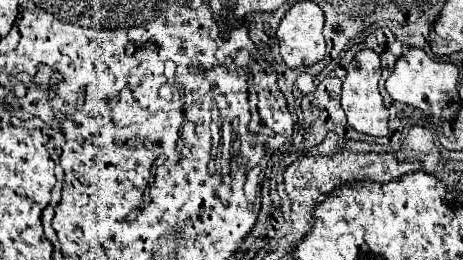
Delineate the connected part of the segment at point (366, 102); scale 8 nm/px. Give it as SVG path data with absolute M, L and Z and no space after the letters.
M361 50L355 54L347 68L347 76L343 78L343 92L341 92L341 106L347 114L349 124L363 134L369 136L385 136L387 134L387 118L389 110L383 104L383 96L377 90L377 82L381 76L379 56L373 50Z

